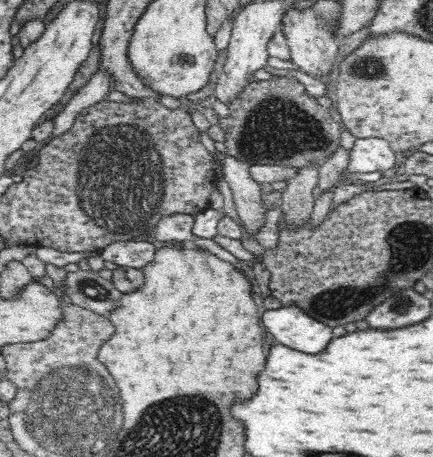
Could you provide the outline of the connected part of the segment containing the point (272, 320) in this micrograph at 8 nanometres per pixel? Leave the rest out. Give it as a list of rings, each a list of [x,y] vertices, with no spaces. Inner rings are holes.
[[[296,305],[265,310],[262,323],[280,345],[311,355],[321,353],[333,339],[332,327],[309,317]]]

